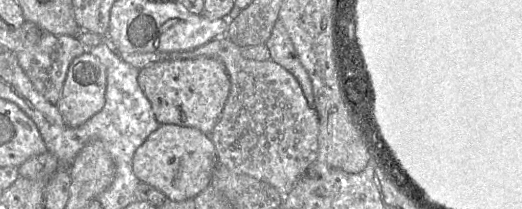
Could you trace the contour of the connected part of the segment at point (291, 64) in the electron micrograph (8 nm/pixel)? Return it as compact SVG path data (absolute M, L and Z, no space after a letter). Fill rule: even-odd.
M278 19L265 45L269 50L270 60L286 69L297 80L307 105L314 108L314 96L309 76L298 59L285 27Z

